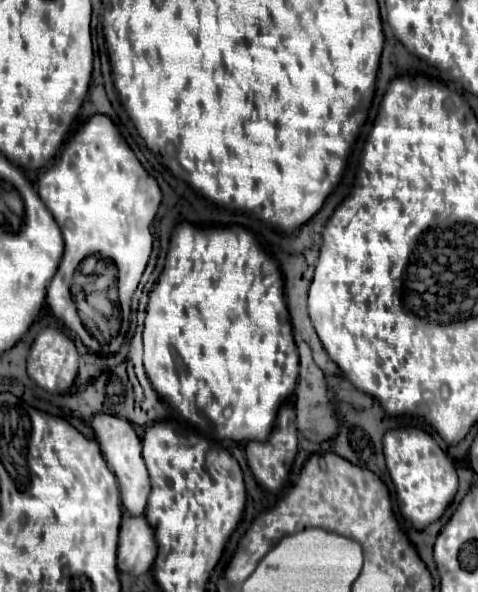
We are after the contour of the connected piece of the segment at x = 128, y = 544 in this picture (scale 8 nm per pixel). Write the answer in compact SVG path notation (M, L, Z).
M122 518L118 540L118 570L130 574L144 574L154 562L156 546L146 518Z

